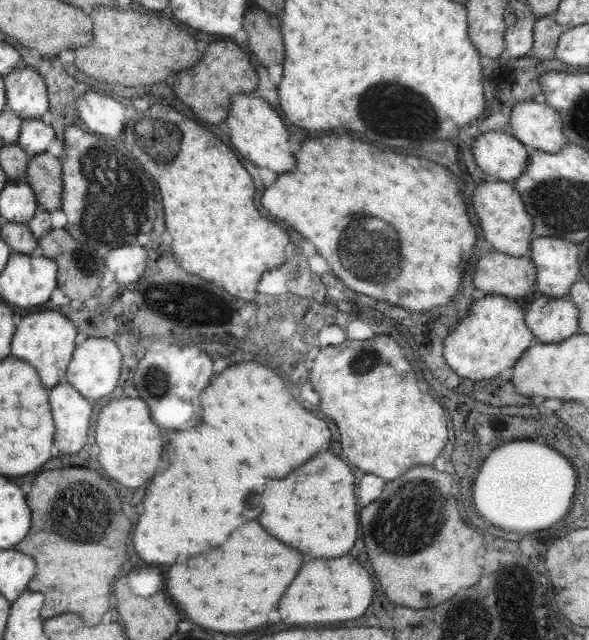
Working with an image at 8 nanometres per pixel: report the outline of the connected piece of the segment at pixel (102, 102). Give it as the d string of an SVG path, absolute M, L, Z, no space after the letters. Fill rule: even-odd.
M87 92L77 98L75 108L77 118L96 134L119 136L125 128L125 120L129 120L129 114L125 114L119 102L95 92Z

